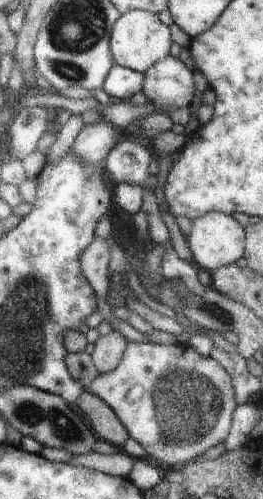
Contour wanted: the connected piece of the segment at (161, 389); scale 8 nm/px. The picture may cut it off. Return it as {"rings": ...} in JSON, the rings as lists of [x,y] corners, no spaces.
{"rings":[[[128,341],[122,362],[112,372],[99,375],[88,387],[100,395],[124,423],[128,434],[144,448],[148,457],[172,468],[180,468],[202,457],[208,448],[224,443],[232,428],[232,414],[239,405],[233,378],[215,358],[202,357],[184,343],[156,344]]]}

